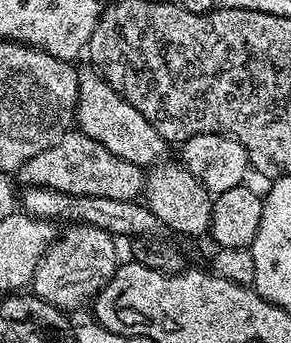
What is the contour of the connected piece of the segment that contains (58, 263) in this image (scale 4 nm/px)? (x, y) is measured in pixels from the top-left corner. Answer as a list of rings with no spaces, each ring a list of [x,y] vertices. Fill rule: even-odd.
[[[87,223],[70,225],[66,232],[59,234],[40,257],[32,280],[33,294],[56,305],[61,311],[73,312],[73,307],[82,307],[105,287],[120,266],[115,236],[104,229]]]

